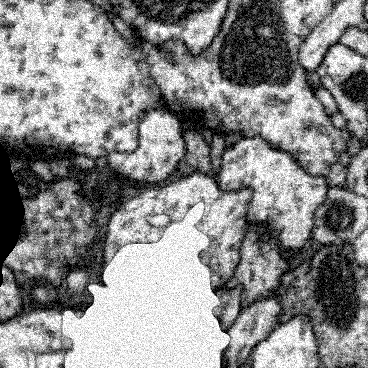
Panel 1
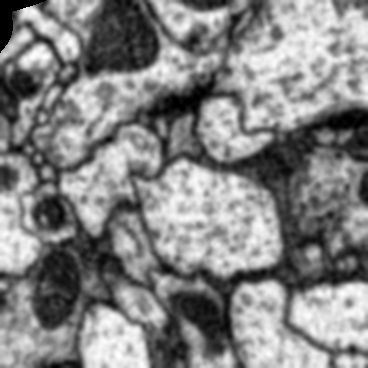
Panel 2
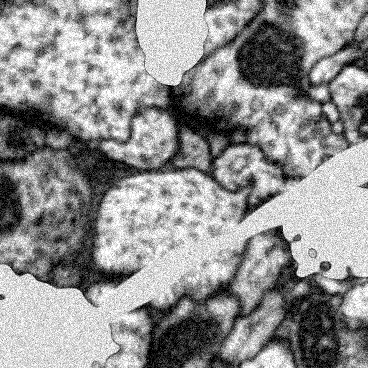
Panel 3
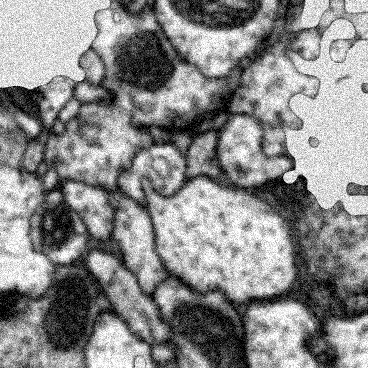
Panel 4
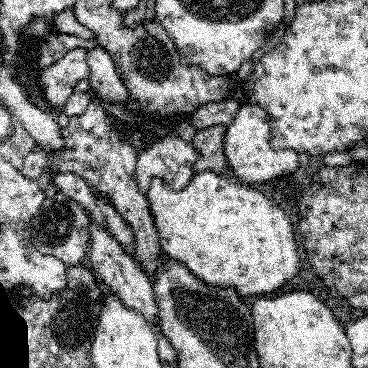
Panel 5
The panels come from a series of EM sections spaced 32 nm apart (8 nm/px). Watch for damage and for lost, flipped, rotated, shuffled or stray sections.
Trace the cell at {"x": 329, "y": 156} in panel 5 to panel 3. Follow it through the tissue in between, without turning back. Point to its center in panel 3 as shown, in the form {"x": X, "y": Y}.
{"x": 55, "y": 139}

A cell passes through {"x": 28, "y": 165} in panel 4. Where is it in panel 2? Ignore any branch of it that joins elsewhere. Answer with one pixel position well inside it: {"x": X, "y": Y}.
{"x": 36, "y": 71}

